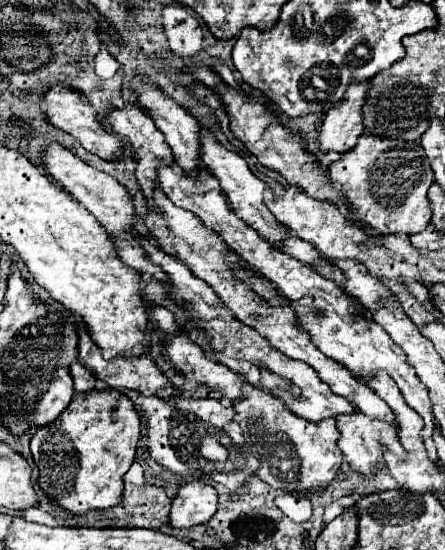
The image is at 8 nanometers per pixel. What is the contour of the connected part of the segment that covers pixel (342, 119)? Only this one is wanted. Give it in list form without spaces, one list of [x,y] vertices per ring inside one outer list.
[[[356,82],[348,86],[348,92],[336,102],[324,116],[322,132],[318,136],[320,150],[334,150],[344,154],[356,146],[358,136],[364,132],[362,106],[368,94],[370,82]]]

